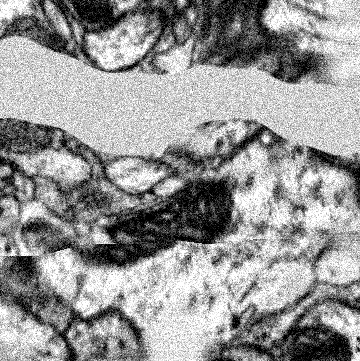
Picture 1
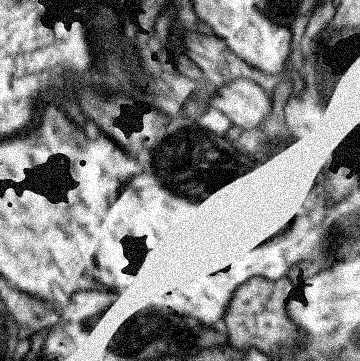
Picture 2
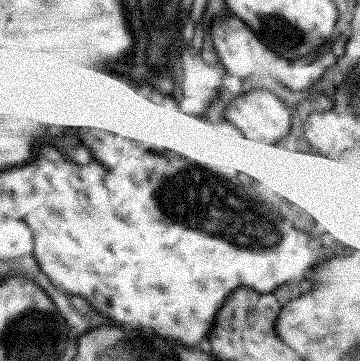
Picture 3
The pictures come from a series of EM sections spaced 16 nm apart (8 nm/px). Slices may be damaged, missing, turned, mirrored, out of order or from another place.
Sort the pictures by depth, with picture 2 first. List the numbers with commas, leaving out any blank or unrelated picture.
2, 1, 3

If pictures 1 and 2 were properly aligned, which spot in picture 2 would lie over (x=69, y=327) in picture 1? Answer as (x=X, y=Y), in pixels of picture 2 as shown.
(x=290, y=282)

